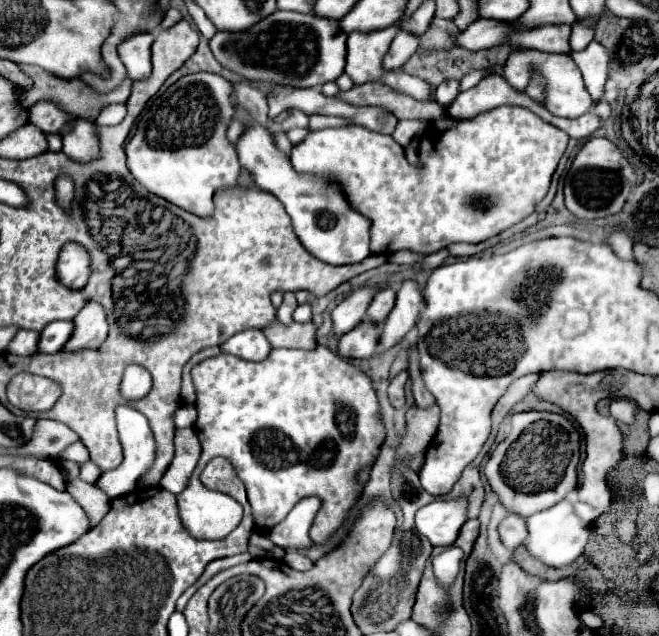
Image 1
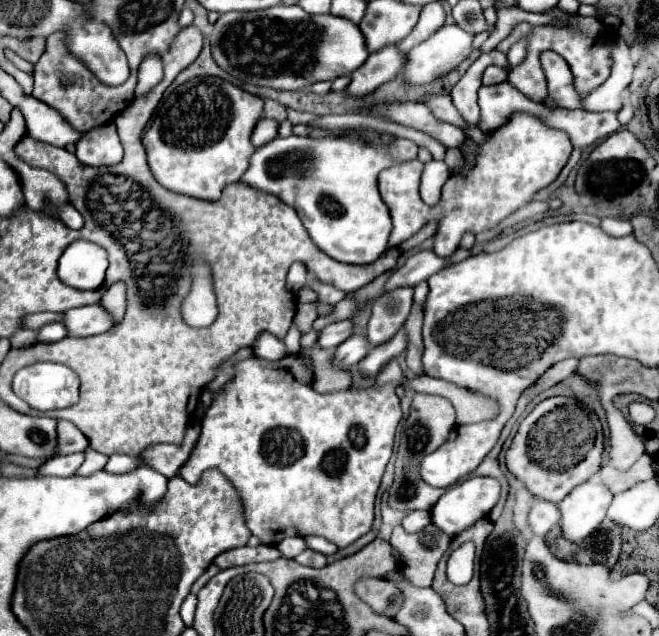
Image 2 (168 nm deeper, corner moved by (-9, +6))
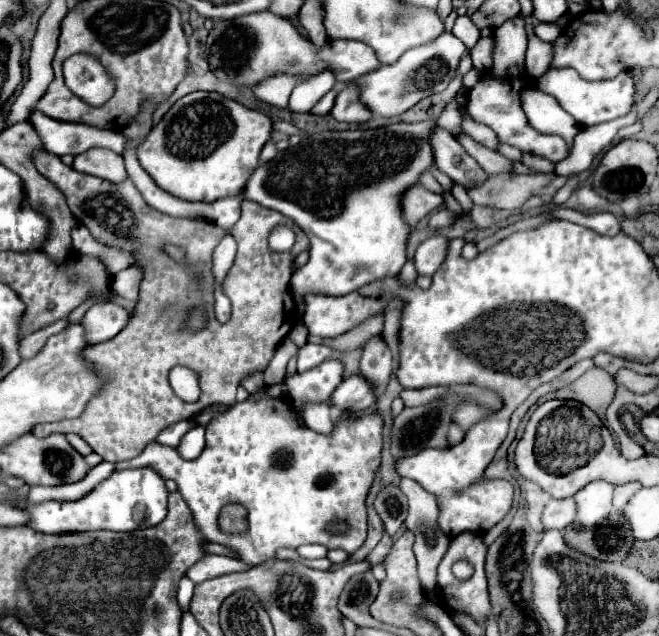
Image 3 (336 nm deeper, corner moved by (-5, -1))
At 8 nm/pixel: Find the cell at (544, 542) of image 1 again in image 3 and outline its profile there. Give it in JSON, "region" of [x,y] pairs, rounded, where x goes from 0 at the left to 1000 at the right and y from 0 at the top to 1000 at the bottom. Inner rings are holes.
{"region":[[[906,755],[882,767],[869,786],[876,792],[876,811],[873,824],[879,830],[900,830],[912,818],[918,818],[930,796],[927,796],[927,780],[930,780],[930,761]]]}

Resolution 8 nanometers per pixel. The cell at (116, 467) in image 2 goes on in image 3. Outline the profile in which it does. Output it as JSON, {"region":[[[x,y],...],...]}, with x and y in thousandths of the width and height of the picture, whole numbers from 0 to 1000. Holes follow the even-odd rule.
{"region":[[[399,607],[399,610],[393,610],[390,616],[378,619],[378,626],[375,626],[372,632],[363,632],[363,635],[351,638],[341,651],[332,651],[329,657],[323,657],[323,660],[317,664],[314,682],[311,682],[314,698],[311,698],[311,708],[305,711],[302,720],[296,720],[296,723],[281,723],[272,717],[266,704],[247,701],[247,698],[241,698],[241,695],[229,695],[229,698],[220,704],[220,711],[211,714],[208,720],[190,723],[190,726],[178,726],[178,730],[175,730],[175,739],[190,739],[190,736],[226,736],[226,733],[229,733],[241,748],[259,752],[259,755],[269,761],[272,777],[281,783],[281,789],[284,789],[287,799],[293,802],[293,811],[299,814],[299,827],[302,827],[308,846],[311,846],[314,852],[332,852],[332,855],[341,855],[341,858],[357,862],[357,865],[366,871],[366,881],[369,881],[369,884],[396,887],[399,881],[414,877],[417,868],[420,868],[423,862],[451,862],[451,858],[457,858],[457,855],[487,855],[487,858],[493,858],[496,865],[517,862],[517,865],[524,865],[527,871],[536,871],[536,868],[554,852],[554,846],[557,846],[557,796],[554,796],[554,783],[557,783],[557,777],[560,777],[560,767],[563,767],[563,761],[566,761],[566,755],[569,755],[569,745],[572,745],[572,736],[575,736],[575,730],[578,730],[581,654],[578,654],[578,651],[557,651],[557,654],[545,654],[545,657],[539,657],[539,654],[514,657],[514,660],[508,660],[505,679],[502,679],[502,682],[484,682],[484,679],[475,679],[475,676],[466,673],[466,670],[457,670],[454,660],[445,654],[445,645],[442,645],[442,642],[445,642],[445,638],[442,638],[442,632],[439,632],[436,623],[411,626],[411,623],[405,623],[405,607]],[[344,792],[366,792],[366,796],[375,799],[375,833],[372,833],[372,836],[366,836],[366,840],[344,840],[344,836],[338,836],[338,833],[332,830],[329,814],[332,814],[338,796],[344,796]],[[505,824],[524,824],[527,833],[520,833],[520,836],[502,836],[502,827],[505,827]]]}

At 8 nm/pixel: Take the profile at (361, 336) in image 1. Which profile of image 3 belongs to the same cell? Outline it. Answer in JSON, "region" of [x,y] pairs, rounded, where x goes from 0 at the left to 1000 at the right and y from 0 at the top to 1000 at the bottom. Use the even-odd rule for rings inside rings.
{"region":[[[493,566],[481,579],[463,585],[463,588],[445,588],[432,597],[436,616],[448,632],[451,657],[457,660],[457,667],[460,667],[460,654],[454,645],[457,635],[460,632],[499,635],[502,619],[520,601],[520,585],[524,585],[524,575],[517,566]]]}

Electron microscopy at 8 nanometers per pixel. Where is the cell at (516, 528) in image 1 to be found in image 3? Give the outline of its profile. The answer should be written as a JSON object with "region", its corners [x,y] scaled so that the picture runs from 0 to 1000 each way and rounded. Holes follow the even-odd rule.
{"region":[[[869,783],[860,786],[836,786],[821,811],[827,833],[854,833],[869,821],[873,811],[873,792]]]}

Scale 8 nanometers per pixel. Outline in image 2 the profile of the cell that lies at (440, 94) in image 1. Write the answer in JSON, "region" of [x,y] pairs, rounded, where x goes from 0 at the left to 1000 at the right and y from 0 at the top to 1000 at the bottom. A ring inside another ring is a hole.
{"region":[[[745,80],[730,86],[712,108],[709,115],[700,121],[700,127],[684,140],[684,156],[687,165],[697,171],[697,178],[706,184],[706,190],[715,200],[727,200],[730,197],[730,181],[727,181],[727,165],[724,165],[724,143],[730,137],[730,118],[736,112],[736,105],[742,102],[754,102],[763,105],[769,115],[775,112],[769,86],[760,80]]]}

